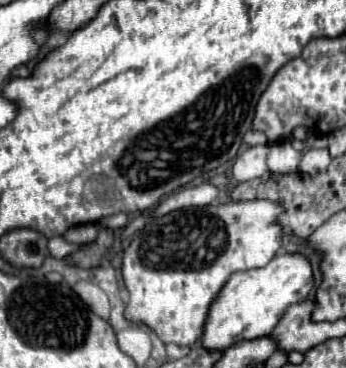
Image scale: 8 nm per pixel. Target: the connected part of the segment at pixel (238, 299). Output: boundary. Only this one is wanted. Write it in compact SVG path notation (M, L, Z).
M280 254L274 256L272 262L264 268L236 272L228 278L220 294L214 298L208 310L204 332L194 346L208 346L208 350L226 350L228 346L234 346L242 340L268 336L286 308L290 304L306 300L312 288L312 268L300 254Z

